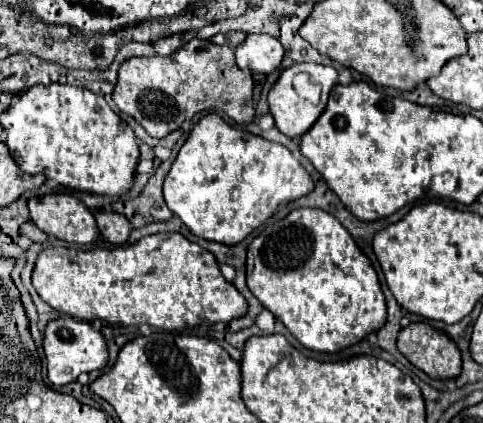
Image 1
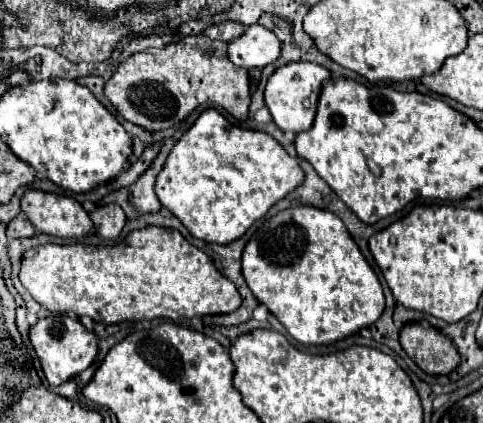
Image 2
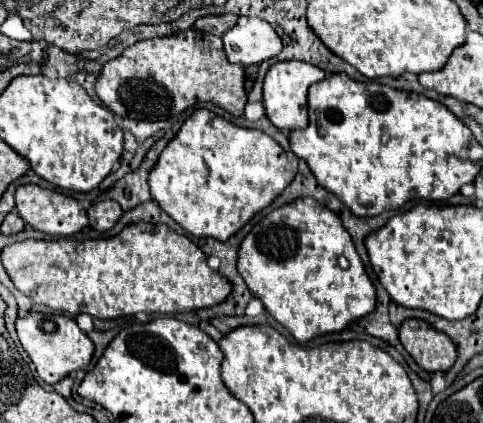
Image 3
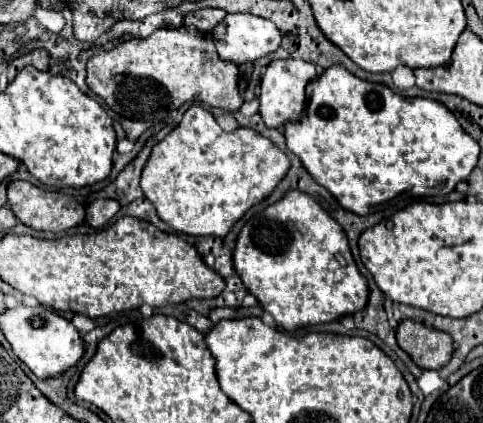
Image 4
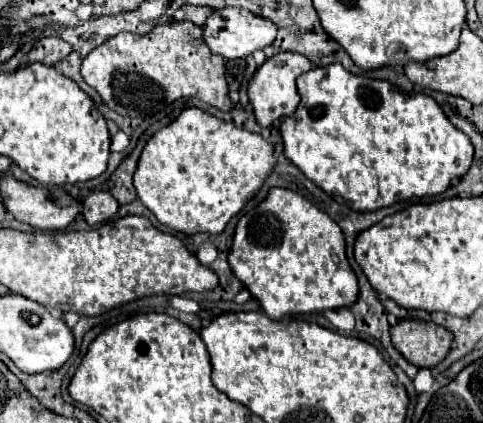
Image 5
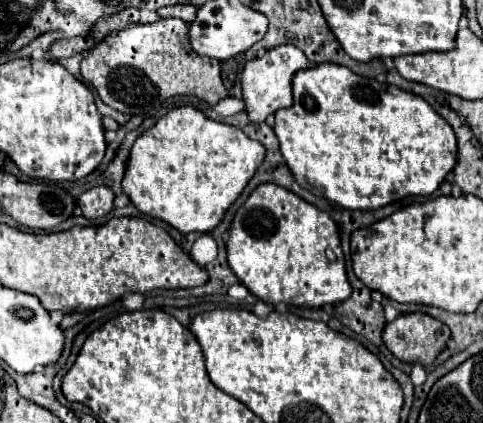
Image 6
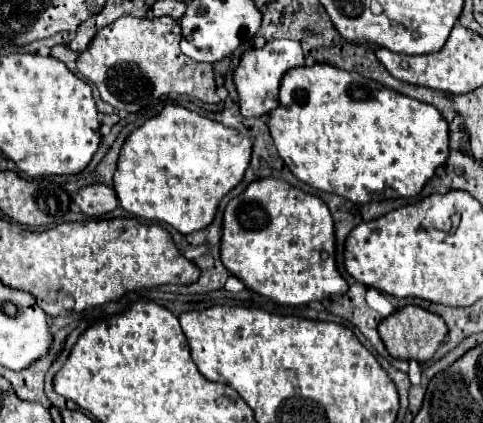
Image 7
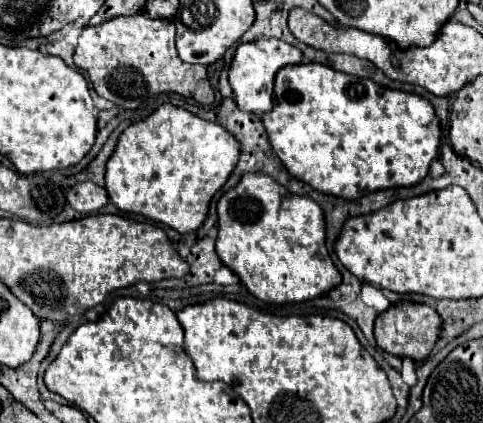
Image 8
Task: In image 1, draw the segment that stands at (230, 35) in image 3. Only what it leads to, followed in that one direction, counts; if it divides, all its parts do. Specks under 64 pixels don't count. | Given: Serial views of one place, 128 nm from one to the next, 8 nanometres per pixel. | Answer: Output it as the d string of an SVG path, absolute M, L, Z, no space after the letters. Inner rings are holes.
M252 34L236 48L236 64L242 70L252 70L260 74L270 74L280 68L284 58L284 48L280 42L268 34Z

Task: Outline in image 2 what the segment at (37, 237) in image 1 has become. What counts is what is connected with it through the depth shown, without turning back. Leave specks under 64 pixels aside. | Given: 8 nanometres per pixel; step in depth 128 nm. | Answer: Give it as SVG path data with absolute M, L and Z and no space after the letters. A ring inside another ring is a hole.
M22 216L12 220L12 224L8 224L8 238L32 238L34 234L36 228Z

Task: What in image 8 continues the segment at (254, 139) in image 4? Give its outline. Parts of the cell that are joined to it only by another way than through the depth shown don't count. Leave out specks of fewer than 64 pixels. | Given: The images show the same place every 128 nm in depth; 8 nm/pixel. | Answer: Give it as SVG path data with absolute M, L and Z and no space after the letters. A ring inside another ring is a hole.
M162 104L148 118L132 124L120 134L112 160L106 168L106 190L110 200L122 210L162 222L180 234L196 232L206 216L212 196L226 184L240 160L240 142L220 124L202 120L184 108Z

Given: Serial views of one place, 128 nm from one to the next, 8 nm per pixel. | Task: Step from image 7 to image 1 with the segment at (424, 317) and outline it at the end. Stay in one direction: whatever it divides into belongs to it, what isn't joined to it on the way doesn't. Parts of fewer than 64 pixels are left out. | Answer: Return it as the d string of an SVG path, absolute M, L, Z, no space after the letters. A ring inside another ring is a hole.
M412 322L402 328L396 348L430 378L450 380L462 370L458 346L426 322Z

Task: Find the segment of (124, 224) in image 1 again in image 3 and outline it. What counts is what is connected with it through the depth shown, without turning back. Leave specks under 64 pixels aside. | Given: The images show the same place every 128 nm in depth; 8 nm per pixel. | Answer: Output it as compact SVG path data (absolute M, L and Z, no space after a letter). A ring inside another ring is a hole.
M104 200L94 204L88 210L88 218L90 218L90 226L98 232L108 232L116 226L116 222L122 216L122 208L120 204L116 204L116 200Z

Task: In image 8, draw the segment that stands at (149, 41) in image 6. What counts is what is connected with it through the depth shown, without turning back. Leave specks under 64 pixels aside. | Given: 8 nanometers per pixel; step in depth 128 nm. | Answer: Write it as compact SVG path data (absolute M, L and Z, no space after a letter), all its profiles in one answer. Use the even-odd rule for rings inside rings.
M146 14L140 16L118 16L116 20L108 20L100 26L88 26L82 30L76 52L74 52L74 64L76 68L82 68L88 72L88 78L96 90L98 96L122 104L126 110L134 110L140 100L162 94L162 92L176 92L180 96L190 96L200 104L212 104L214 102L214 90L208 82L206 66L194 66L180 60L176 46L176 26L172 20L156 20Z

